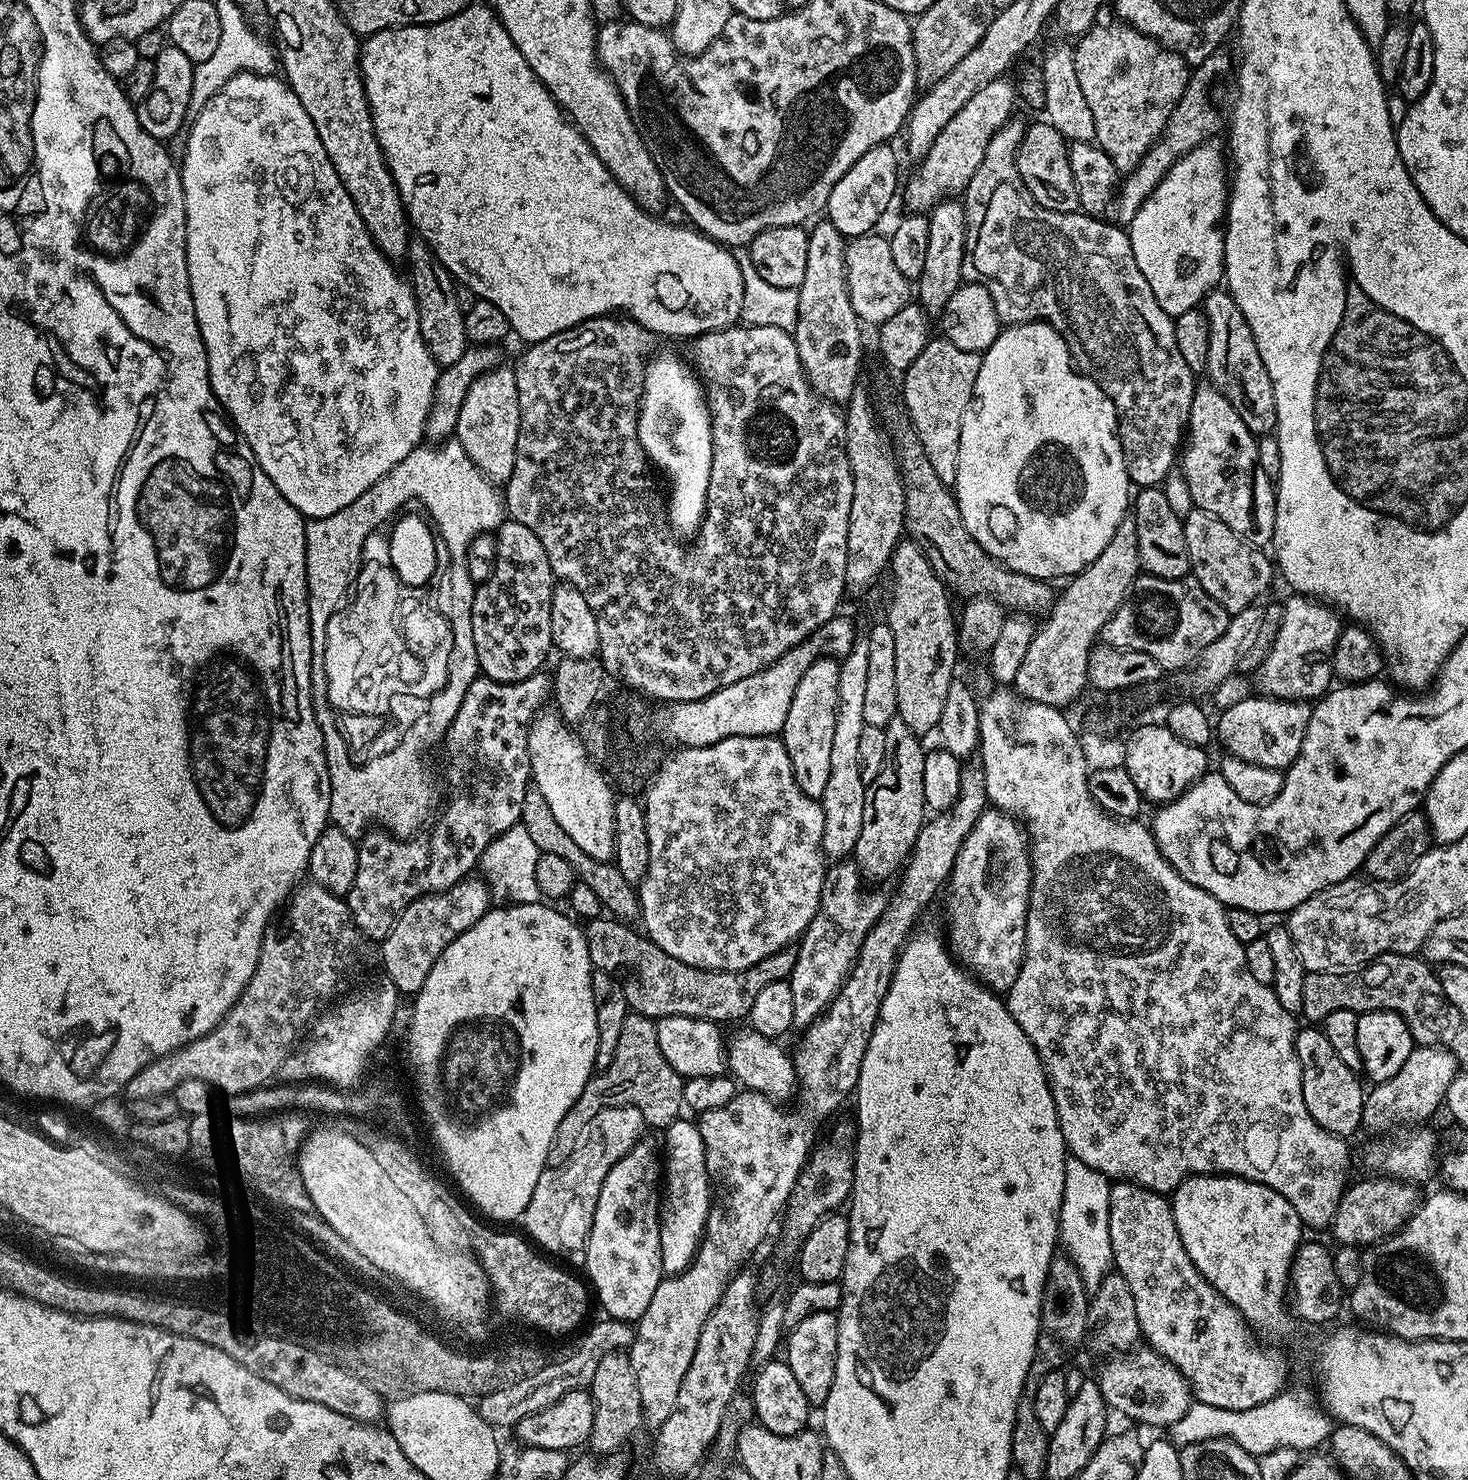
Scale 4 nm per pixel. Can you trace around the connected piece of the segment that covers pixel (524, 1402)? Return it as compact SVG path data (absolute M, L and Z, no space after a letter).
M600 1318L599 1327L588 1336L587 1343L572 1360L560 1364L560 1367L551 1367L540 1372L535 1379L520 1383L519 1388L510 1386L509 1389L496 1390L496 1396L488 1394L483 1407L479 1410L480 1417L497 1430L511 1429L523 1416L541 1412L546 1406L558 1402L558 1398L562 1398L566 1393L587 1389L594 1378L594 1370L598 1370L598 1362L602 1362L602 1358L606 1358L606 1354L611 1352L631 1349L633 1335L634 1328L631 1323L615 1320L610 1324L606 1318Z

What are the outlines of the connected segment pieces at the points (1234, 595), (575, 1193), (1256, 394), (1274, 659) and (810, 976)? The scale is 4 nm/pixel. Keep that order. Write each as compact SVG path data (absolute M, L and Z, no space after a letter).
M1192 511L1183 517L1186 534L1186 550L1190 562L1191 577L1199 582L1202 590L1214 598L1230 614L1246 610L1257 603L1260 595L1272 584L1274 564L1267 551L1247 544L1226 522L1222 522L1214 514Z
M629 1104L622 1106L610 1106L606 1110L598 1110L594 1118L590 1118L590 1126L574 1154L562 1166L557 1168L545 1167L544 1172L538 1178L538 1186L534 1186L534 1194L526 1206L522 1217L522 1224L528 1227L528 1232L545 1248L548 1252L553 1252L556 1256L576 1256L583 1257L584 1249L588 1246L590 1230L594 1222L594 1210L598 1206L598 1194L602 1190L602 1182L606 1182L606 1174L614 1170L614 1166L630 1150L641 1143L640 1136L646 1132L644 1115L642 1110L638 1110Z
M1213 290L1204 297L1202 311L1206 314L1206 322L1210 326L1210 350L1206 353L1206 376L1209 376L1211 387L1217 388L1234 410L1238 410L1238 418L1246 422L1252 435L1259 438L1276 430L1276 403L1274 402L1274 386L1270 382L1270 374L1262 362L1262 354L1258 354L1258 346L1254 342L1254 334L1250 334L1250 325L1238 310L1238 302L1227 290Z
M1292 594L1289 600L1283 601L1282 626L1278 630L1278 638L1274 638L1274 646L1270 646L1270 654L1254 673L1254 679L1261 693L1271 696L1273 700L1315 701L1323 697L1333 687L1332 651L1338 642L1338 634L1342 627L1341 613L1335 608L1307 595Z
M841 859L839 862L833 863L824 873L820 905L810 926L798 941L798 947L795 949L794 970L787 979L790 994L794 997L792 1023L797 1029L803 1030L813 1024L832 1005L833 998L840 993L840 987L844 985L850 970L856 965L856 959L862 950L862 942L866 938L866 934L870 934L870 930L880 921L880 916L884 913L889 897L883 896L880 892L867 892L864 887L866 884L861 877L860 870L851 859Z

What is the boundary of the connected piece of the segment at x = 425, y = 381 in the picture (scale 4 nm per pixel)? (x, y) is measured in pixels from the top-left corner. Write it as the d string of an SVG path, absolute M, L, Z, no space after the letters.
M239 72L237 76L230 78L230 82L226 82L226 86L222 86L214 95L207 97L203 104L204 109L197 114L196 121L194 121L195 116L191 121L192 129L190 129L191 124L187 129L187 132L189 131L188 145L184 148L184 164L182 160L180 177L186 206L186 270L190 282L190 294L194 302L194 314L198 318L198 330L202 334L202 342L206 346L210 386L218 398L221 409L232 421L236 431L243 436L250 446L250 450L254 450L256 461L262 466L262 470L268 475L270 482L274 482L274 486L278 486L282 498L286 498L286 502L290 502L290 506L297 508L301 516L305 518L313 520L326 518L330 514L338 514L338 510L350 506L350 502L356 501L357 498L362 498L362 494L366 494L366 490L370 490L370 486L374 486L374 482L378 482L378 478L382 478L390 470L394 470L394 466L398 466L398 462L402 462L402 458L406 458L406 454L421 447L428 427L428 415L434 402L436 383L442 369L430 354L424 339L420 337L420 315L411 283L403 275L400 277L396 273L397 265L384 256L382 250L378 250L378 246L370 238L370 234L366 230L366 222L362 222L350 194L346 194L346 186L342 186L342 178L338 178L338 170L334 170L334 162L330 162L330 154L326 154L326 146L322 146L322 138L318 138L318 130L314 130L314 122L310 122L310 114L306 114L302 102L298 102L298 94L294 94L292 87L276 74L259 76L253 72Z

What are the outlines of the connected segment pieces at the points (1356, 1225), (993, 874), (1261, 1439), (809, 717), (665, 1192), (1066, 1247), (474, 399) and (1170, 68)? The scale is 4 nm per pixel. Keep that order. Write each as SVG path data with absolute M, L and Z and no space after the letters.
M1376 1174L1373 1180L1360 1180L1345 1188L1344 1196L1338 1202L1338 1210L1334 1214L1330 1225L1330 1233L1336 1239L1337 1245L1351 1244L1353 1246L1371 1246L1380 1243L1388 1236L1397 1232L1404 1223L1412 1217L1412 1213L1418 1207L1418 1196L1416 1200L1417 1185L1412 1182L1394 1180L1391 1176Z
M989 807L974 822L958 850L943 900L952 955L991 992L1007 994L1014 986L1014 978L1018 978L1018 970L1022 970L1031 889L1032 858L1027 831L1015 816Z
M1285 1390L1262 1406L1250 1406L1250 1410L1222 1410L1218 1406L1193 1403L1170 1429L1170 1439L1177 1448L1182 1449L1194 1442L1206 1442L1222 1438L1242 1446L1246 1454L1259 1457L1271 1451L1290 1447L1301 1454L1311 1453L1319 1444L1329 1443L1334 1421L1323 1407L1311 1404L1304 1396Z
M835 659L815 660L810 670L802 674L794 690L794 698L790 702L790 714L786 714L784 723L782 739L786 746L786 754L790 754L790 766L794 770L794 778L802 794L806 794L811 800L821 799L826 782L829 781L839 670L840 665Z
M687 1118L675 1120L668 1128L663 1129L662 1136L664 1136L664 1152L662 1148L662 1191L660 1193L660 1249L662 1250L662 1270L664 1276L671 1278L679 1276L690 1266L690 1262L696 1256L696 1251L700 1246L700 1240L704 1237L706 1230L706 1220L710 1214L710 1206L712 1205L712 1183L708 1177L708 1170L706 1168L706 1146L702 1142L702 1134L700 1133L699 1123L693 1122L692 1124Z
M1069 1155L1064 1162L1064 1193L1060 1207L1059 1243L1063 1251L1078 1266L1082 1282L1090 1290L1096 1289L1113 1271L1112 1247L1110 1246L1110 1194L1112 1184L1098 1170L1086 1166L1077 1156Z
M497 366L488 372L481 372L474 378L462 410L458 410L455 439L460 441L462 450L470 454L470 462L491 484L507 485L510 474L514 474L514 458L518 450L520 429L520 407L518 406L518 382L511 367Z
M1101 15L1092 28L1075 41L1074 62L1078 70L1078 83L1082 85L1082 95L1094 113L1095 143L1106 150L1106 154L1110 154L1110 162L1114 162L1117 172L1127 174L1134 170L1134 166L1138 166L1140 159L1148 153L1166 126L1178 98L1182 98L1188 85L1190 66L1179 52L1171 52L1151 36L1143 36L1131 24L1109 16Z

